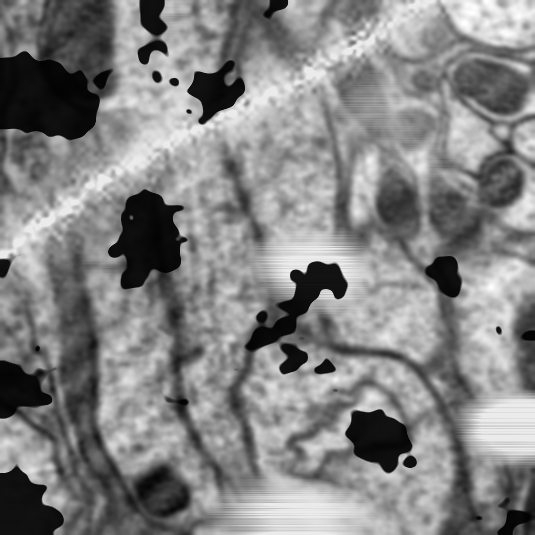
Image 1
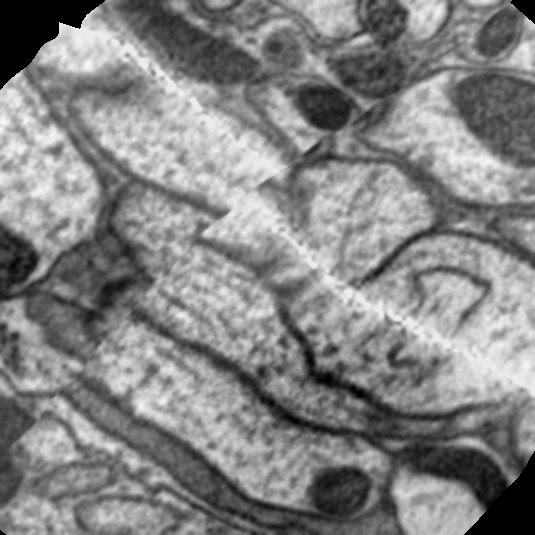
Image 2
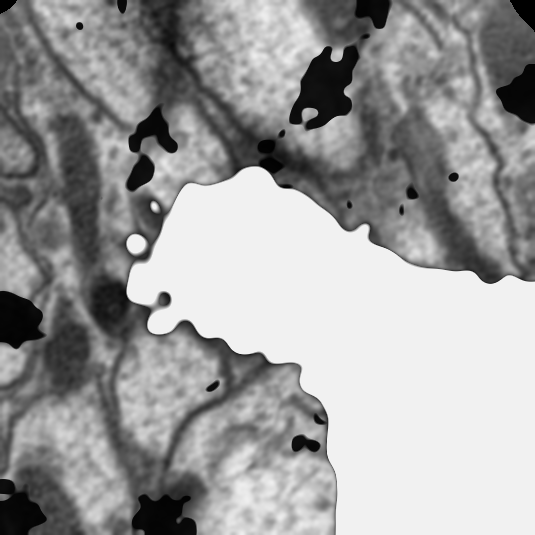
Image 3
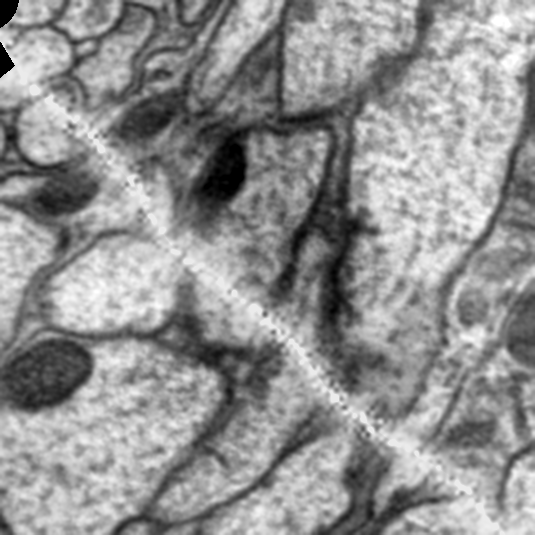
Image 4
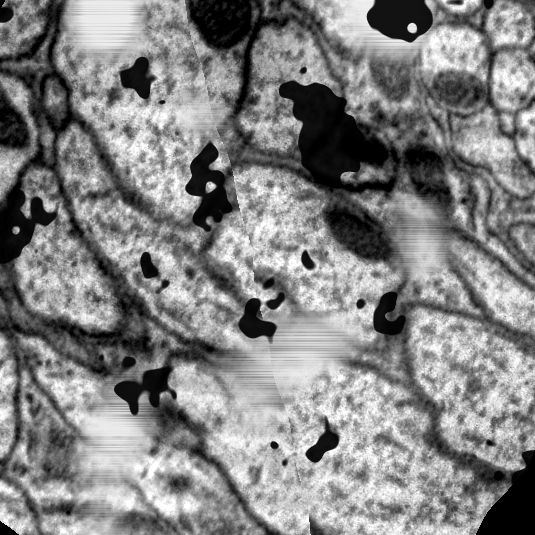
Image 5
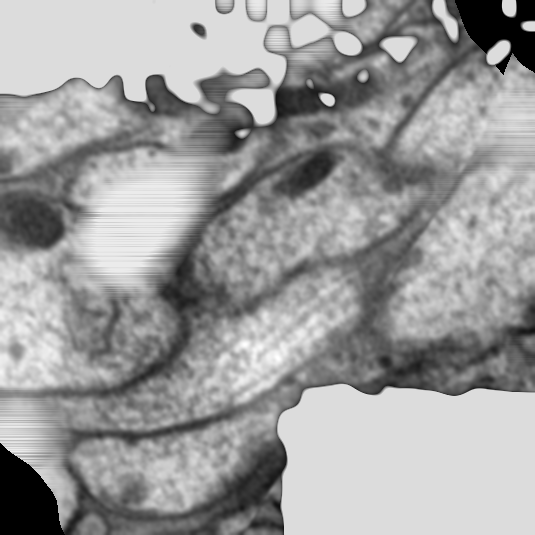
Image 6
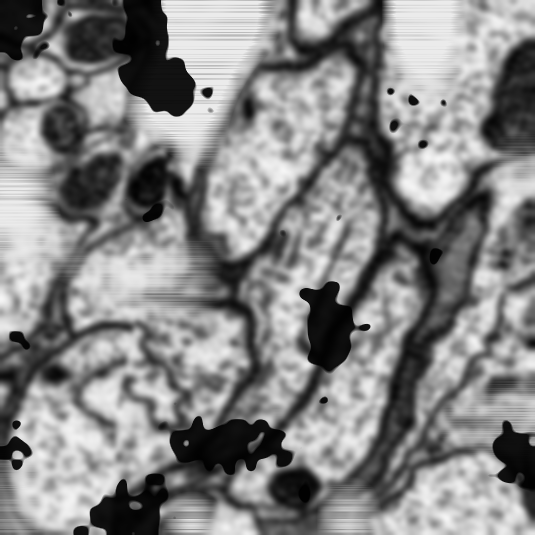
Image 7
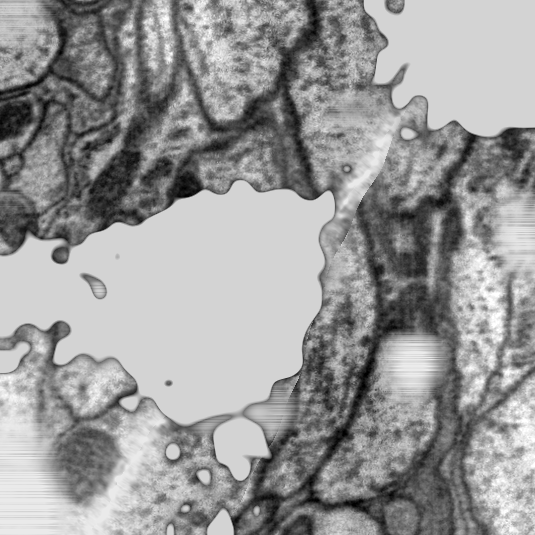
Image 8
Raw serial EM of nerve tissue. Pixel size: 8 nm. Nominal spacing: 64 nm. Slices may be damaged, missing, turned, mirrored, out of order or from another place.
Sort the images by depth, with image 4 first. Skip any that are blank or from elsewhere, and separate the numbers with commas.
4, 5, 8, 6, 3, 7, 1, 2

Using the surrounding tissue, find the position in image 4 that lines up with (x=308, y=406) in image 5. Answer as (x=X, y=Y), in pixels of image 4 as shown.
(x=404, y=180)

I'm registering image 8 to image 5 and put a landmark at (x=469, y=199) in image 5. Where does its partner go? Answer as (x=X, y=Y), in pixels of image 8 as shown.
(x=98, y=151)

